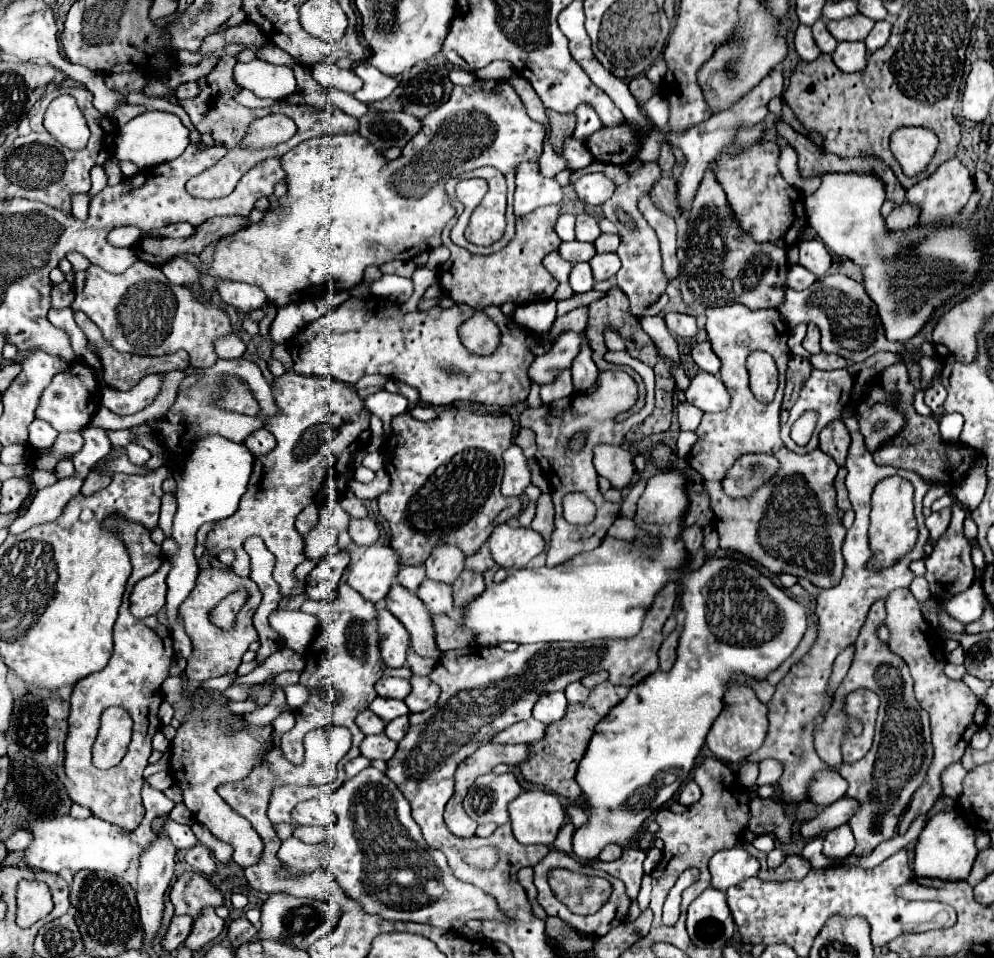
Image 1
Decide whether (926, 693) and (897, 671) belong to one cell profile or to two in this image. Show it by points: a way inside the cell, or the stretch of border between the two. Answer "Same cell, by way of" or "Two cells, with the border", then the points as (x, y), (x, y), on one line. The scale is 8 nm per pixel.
Two cells, with the border (888, 643), (889, 648), (895, 654), (901, 656), (910, 668), (917, 702), (930, 716), (934, 756), (927, 773)

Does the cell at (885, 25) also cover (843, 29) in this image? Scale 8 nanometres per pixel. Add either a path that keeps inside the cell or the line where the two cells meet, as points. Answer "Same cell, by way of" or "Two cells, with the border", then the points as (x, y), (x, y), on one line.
Two cells, with the border (864, 41), (865, 38), (867, 38), (867, 36), (871, 33), (871, 30), (875, 27), (876, 21)

